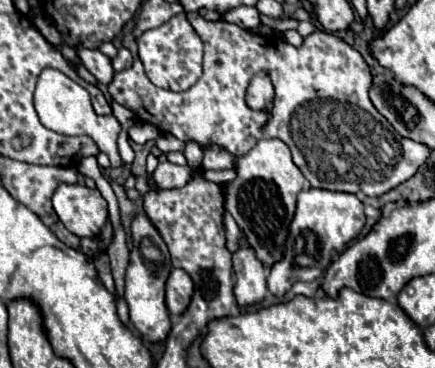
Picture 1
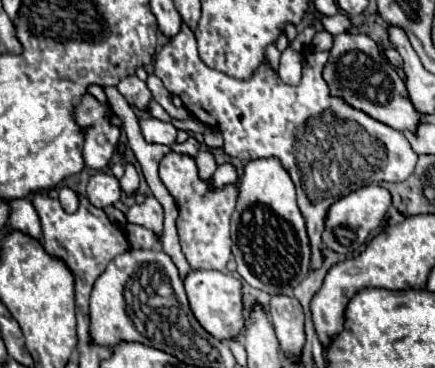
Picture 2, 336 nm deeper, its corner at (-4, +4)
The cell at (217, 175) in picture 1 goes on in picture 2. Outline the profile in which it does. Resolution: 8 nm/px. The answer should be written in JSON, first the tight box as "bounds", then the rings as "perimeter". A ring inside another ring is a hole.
{"bounds":[160,152,238,270],"perimeter":[[[168,152],[160,162],[160,180],[170,190],[170,194],[180,204],[180,216],[176,220],[178,236],[182,244],[182,252],[188,264],[196,270],[212,268],[212,270],[226,270],[228,260],[232,258],[230,252],[230,214],[236,206],[238,189],[237,184],[229,184],[222,190],[210,188],[211,179],[202,182],[198,178],[198,170],[194,158],[182,156],[176,152]]]}

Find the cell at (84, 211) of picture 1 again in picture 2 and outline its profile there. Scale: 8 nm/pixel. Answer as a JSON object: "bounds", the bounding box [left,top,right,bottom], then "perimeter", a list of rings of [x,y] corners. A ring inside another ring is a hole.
{"bounds":[86,174,120,208],"perimeter":[[[94,174],[88,182],[88,188],[86,188],[86,196],[88,200],[92,202],[92,206],[96,208],[106,208],[106,206],[112,206],[120,200],[120,184],[118,180],[110,174]]]}

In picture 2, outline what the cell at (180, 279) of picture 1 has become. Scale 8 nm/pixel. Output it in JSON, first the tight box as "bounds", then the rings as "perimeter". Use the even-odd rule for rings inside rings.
{"bounds":[184,270,242,340],"perimeter":[[[190,270],[184,278],[184,288],[188,294],[190,308],[196,316],[196,320],[202,324],[206,332],[210,332],[218,340],[226,340],[230,336],[236,336],[242,326],[242,284],[224,272],[218,270]]]}

